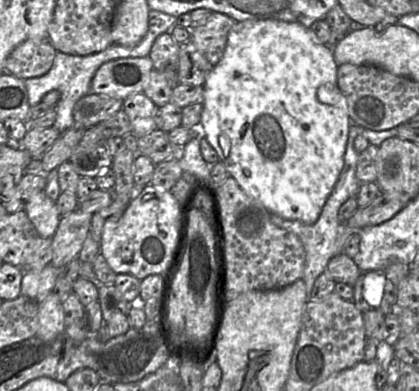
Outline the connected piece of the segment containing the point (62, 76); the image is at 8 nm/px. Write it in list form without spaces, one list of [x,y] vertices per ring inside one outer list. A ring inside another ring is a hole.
[[[148,25],[148,31],[144,38],[135,46],[122,46],[112,44],[103,51],[93,53],[86,56],[77,56],[56,52],[51,69],[44,75],[24,79],[25,86],[28,91],[30,107],[38,106],[45,94],[49,91],[57,90],[60,93],[59,101],[56,104],[56,120],[53,128],[63,133],[74,125],[73,108],[76,102],[90,93],[91,80],[97,69],[105,62],[119,58],[128,57],[146,57],[149,55],[151,47],[154,43],[151,25]]]

